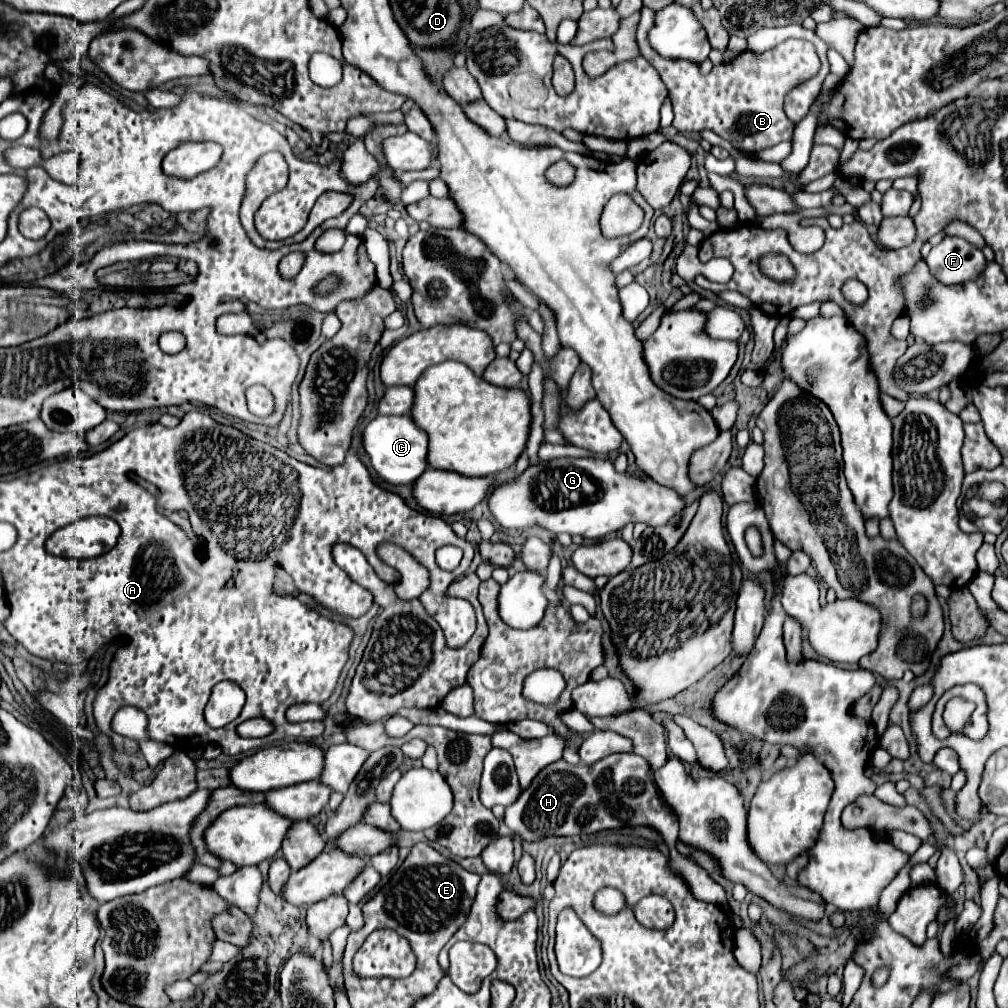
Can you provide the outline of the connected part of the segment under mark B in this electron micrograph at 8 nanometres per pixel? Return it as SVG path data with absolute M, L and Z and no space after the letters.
M643 7L640 10L641 18L638 24L637 32L636 32L636 40L638 43L638 47L640 51L642 51L642 55L654 65L654 69L660 73L660 77L662 77L662 81L664 81L664 85L668 87L668 93L670 93L670 99L672 99L672 107L674 107L674 127L678 129L678 131L704 131L704 129L710 129L710 131L714 131L716 135L730 135L730 141L734 143L734 147L736 149L742 149L742 151L762 151L762 149L770 149L770 147L774 147L776 143L780 143L780 141L788 141L790 137L792 137L792 131L794 131L794 125L790 123L790 119L786 119L786 113L784 113L784 109L782 109L782 105L784 105L784 97L786 97L786 93L794 87L794 69L790 69L790 65L792 63L796 63L796 55L794 55L794 51L800 47L800 43L804 43L804 41L798 41L798 39L788 39L786 43L782 43L782 45L778 45L778 47L774 47L774 49L770 49L770 51L764 51L764 53L754 53L754 51L742 51L740 55L736 55L732 61L728 61L728 63L720 63L720 65L714 65L712 67L712 71L708 73L708 75L702 75L702 71L700 71L700 65L698 63L694 63L694 61L680 61L680 59L666 59L666 57L660 57L660 55L656 55L656 51L652 51L652 45L646 41L646 45L641 47L641 42L643 40L648 40L648 31L654 24L656 11Z

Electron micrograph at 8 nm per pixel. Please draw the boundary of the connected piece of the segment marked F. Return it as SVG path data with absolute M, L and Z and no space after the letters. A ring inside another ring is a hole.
M946 235L940 245L932 247L926 263L942 283L956 285L976 279L984 271L986 259L982 251L966 239Z

